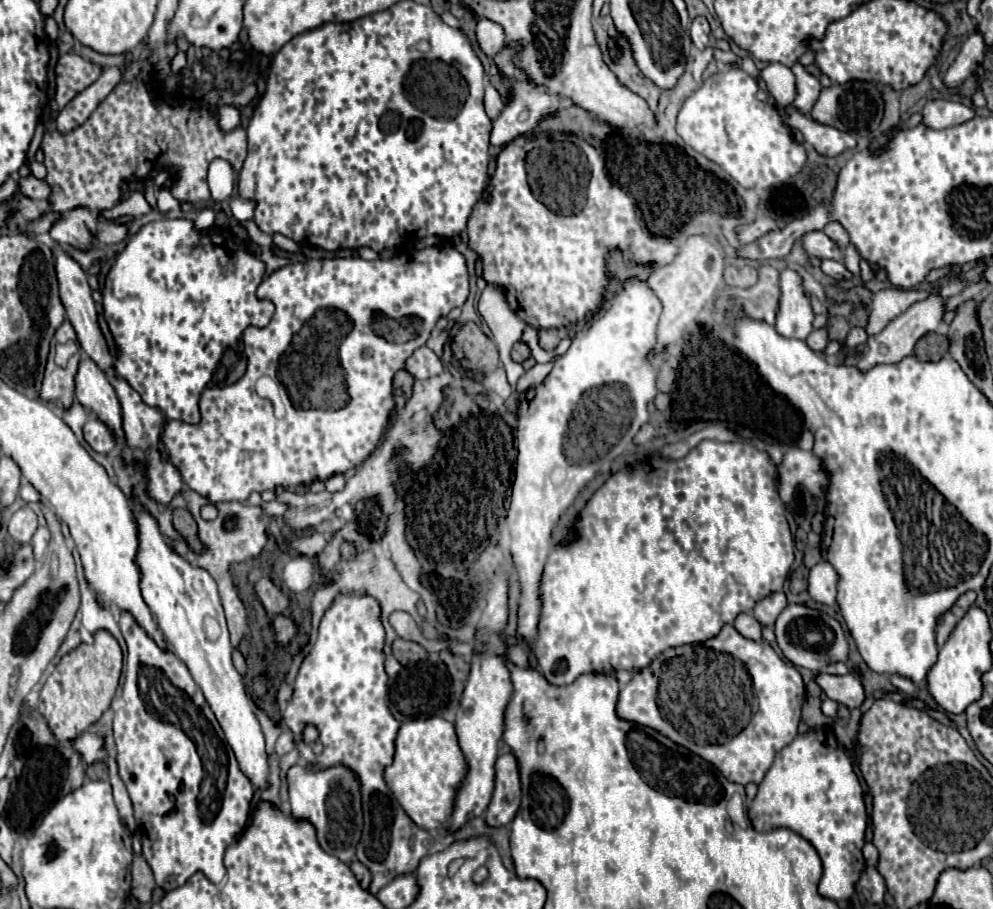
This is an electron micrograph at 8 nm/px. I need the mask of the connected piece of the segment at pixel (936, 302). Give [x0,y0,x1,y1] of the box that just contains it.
[858,293,946,371]

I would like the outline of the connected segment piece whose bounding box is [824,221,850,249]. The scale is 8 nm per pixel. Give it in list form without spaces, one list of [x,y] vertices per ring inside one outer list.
[[[836,221],[828,223],[828,225],[824,227],[824,233],[826,233],[826,235],[828,235],[840,249],[844,249],[844,247],[850,243],[850,237],[848,237],[846,229],[840,227],[840,223],[836,223]]]

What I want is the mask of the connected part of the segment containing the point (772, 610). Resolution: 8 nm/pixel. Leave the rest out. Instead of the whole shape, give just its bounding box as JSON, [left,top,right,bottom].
[754,591,786,625]

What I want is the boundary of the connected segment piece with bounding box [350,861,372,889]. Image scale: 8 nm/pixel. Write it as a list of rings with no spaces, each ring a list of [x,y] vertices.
[[[352,861],[350,863],[350,867],[352,867],[352,873],[356,875],[356,879],[360,879],[360,887],[364,887],[364,889],[368,889],[368,885],[370,885],[370,871],[360,863],[360,861]]]

